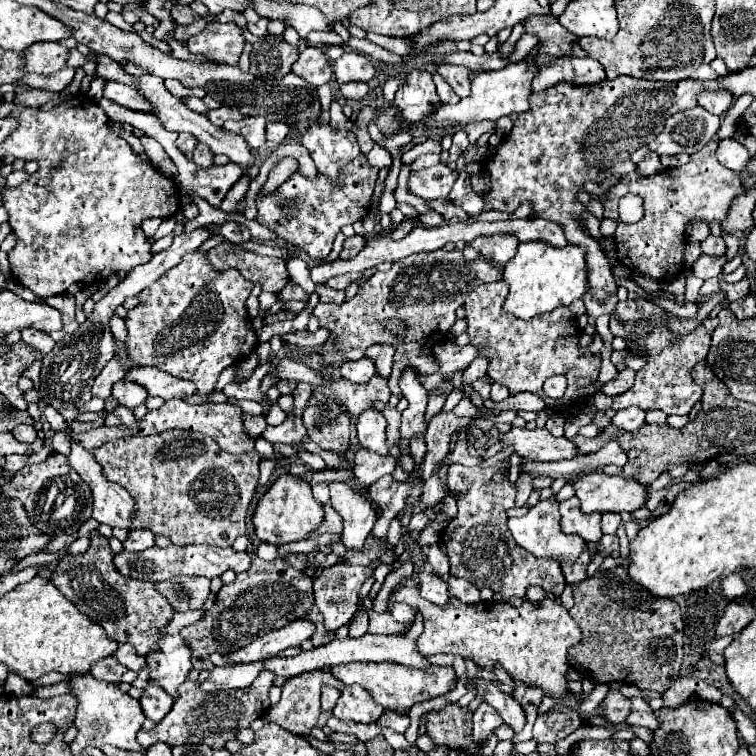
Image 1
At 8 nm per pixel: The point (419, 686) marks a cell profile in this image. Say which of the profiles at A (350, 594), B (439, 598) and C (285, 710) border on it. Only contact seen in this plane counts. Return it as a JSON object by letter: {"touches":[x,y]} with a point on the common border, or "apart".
{"A":"apart","B":"apart","C":{"touches":[334,676]}}

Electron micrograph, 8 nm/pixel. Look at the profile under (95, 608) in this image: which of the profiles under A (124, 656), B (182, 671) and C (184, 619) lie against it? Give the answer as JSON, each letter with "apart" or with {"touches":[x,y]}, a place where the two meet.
{"A":{"touches":[133,647]},"B":{"touches":[154,645]},"C":{"touches":[167,623]}}

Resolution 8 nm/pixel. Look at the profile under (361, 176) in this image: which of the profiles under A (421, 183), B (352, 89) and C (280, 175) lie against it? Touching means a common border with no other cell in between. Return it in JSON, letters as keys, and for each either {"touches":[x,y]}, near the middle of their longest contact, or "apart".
{"A":"apart","B":"apart","C":{"touches":[279,186]}}

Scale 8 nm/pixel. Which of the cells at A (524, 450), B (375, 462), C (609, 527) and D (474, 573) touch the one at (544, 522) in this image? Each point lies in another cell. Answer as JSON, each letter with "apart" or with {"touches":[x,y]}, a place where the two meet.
{"A":"apart","B":"apart","C":"apart","D":{"touches":[525,548]}}

